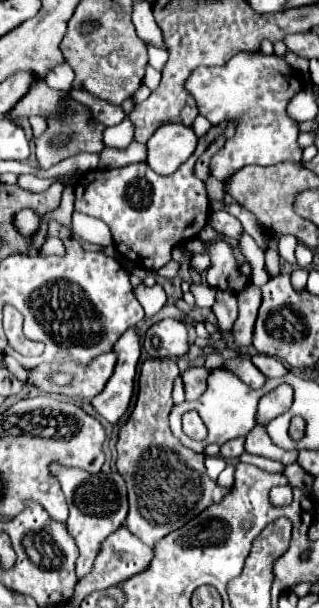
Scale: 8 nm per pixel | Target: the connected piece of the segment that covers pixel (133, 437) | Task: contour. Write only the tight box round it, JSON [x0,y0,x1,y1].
[117,358,225,546]

